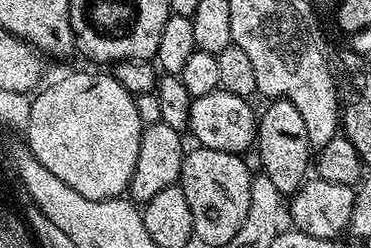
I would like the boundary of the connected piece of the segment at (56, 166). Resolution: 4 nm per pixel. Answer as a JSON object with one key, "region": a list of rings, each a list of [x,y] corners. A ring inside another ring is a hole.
{"region":[[[77,71],[74,75],[65,75],[58,83],[47,87],[32,96],[27,126],[28,150],[44,167],[51,169],[59,181],[67,181],[67,185],[71,185],[75,193],[83,193],[83,197],[116,199],[124,196],[135,173],[135,161],[139,161],[139,141],[143,126],[135,96],[123,89],[113,74],[96,75],[93,71]]]}

